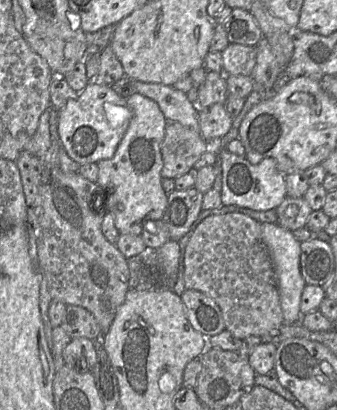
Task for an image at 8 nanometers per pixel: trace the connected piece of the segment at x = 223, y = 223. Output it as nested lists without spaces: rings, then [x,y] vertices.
[[[241,213],[210,215],[202,220],[189,239],[184,256],[186,289],[195,289],[212,298],[221,309],[225,328],[236,338],[262,337],[284,324],[280,294],[270,252],[263,240],[262,223]]]

